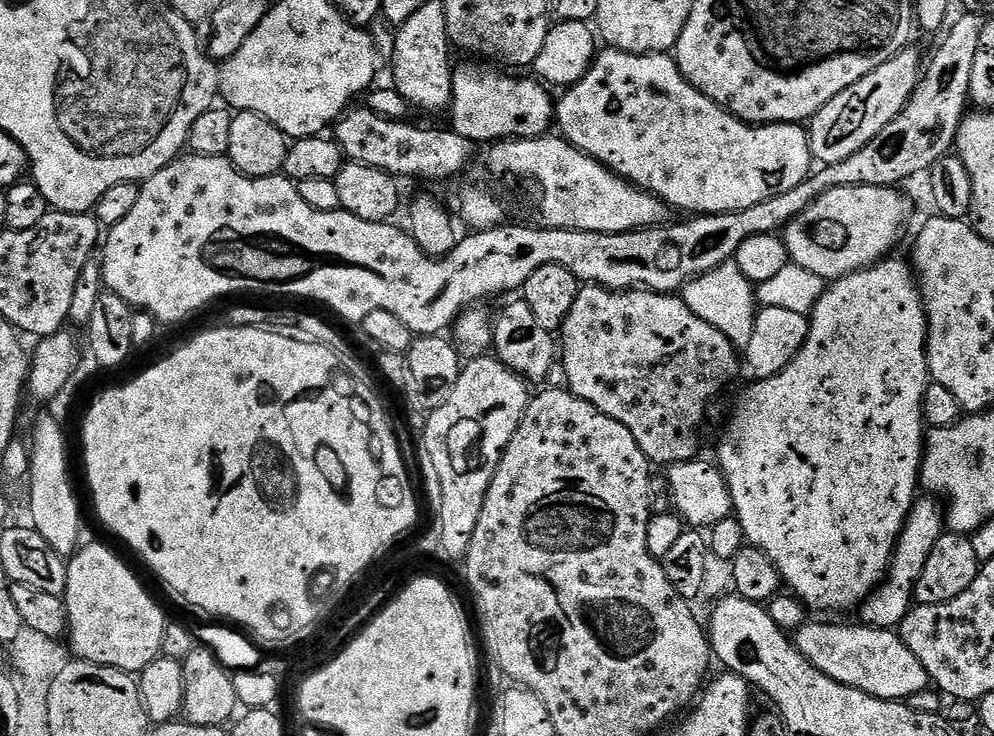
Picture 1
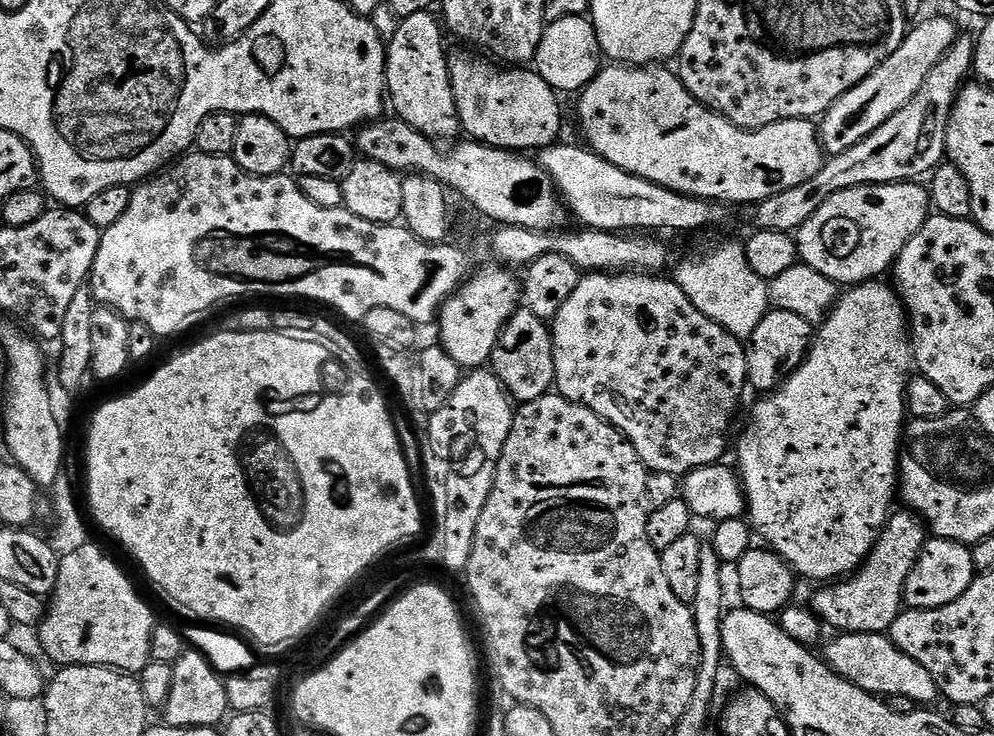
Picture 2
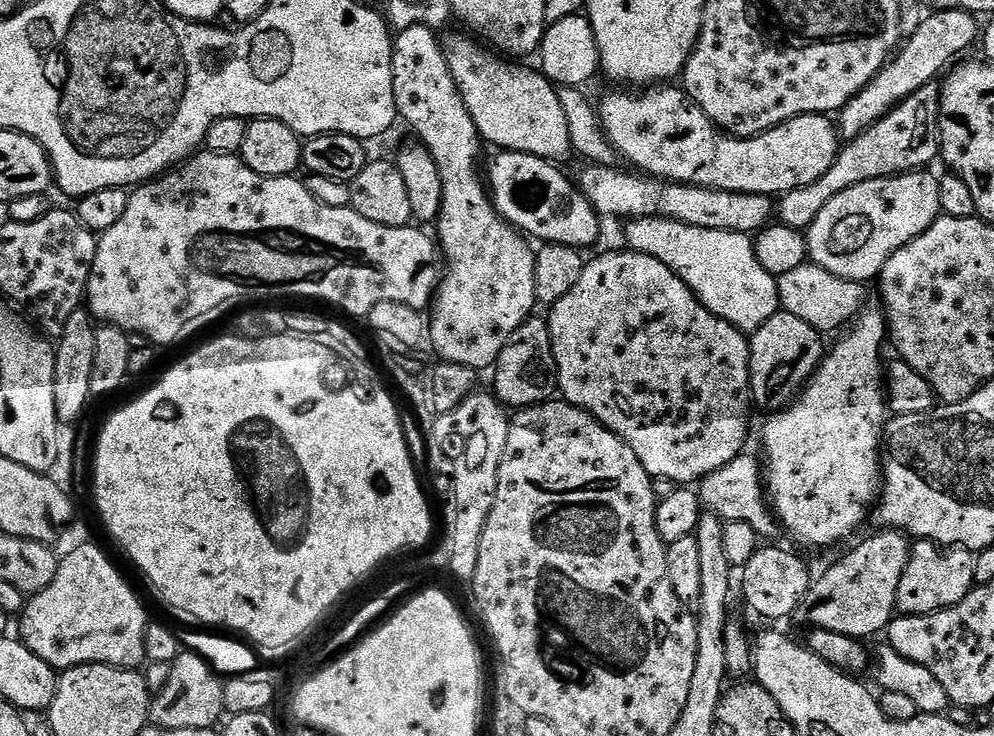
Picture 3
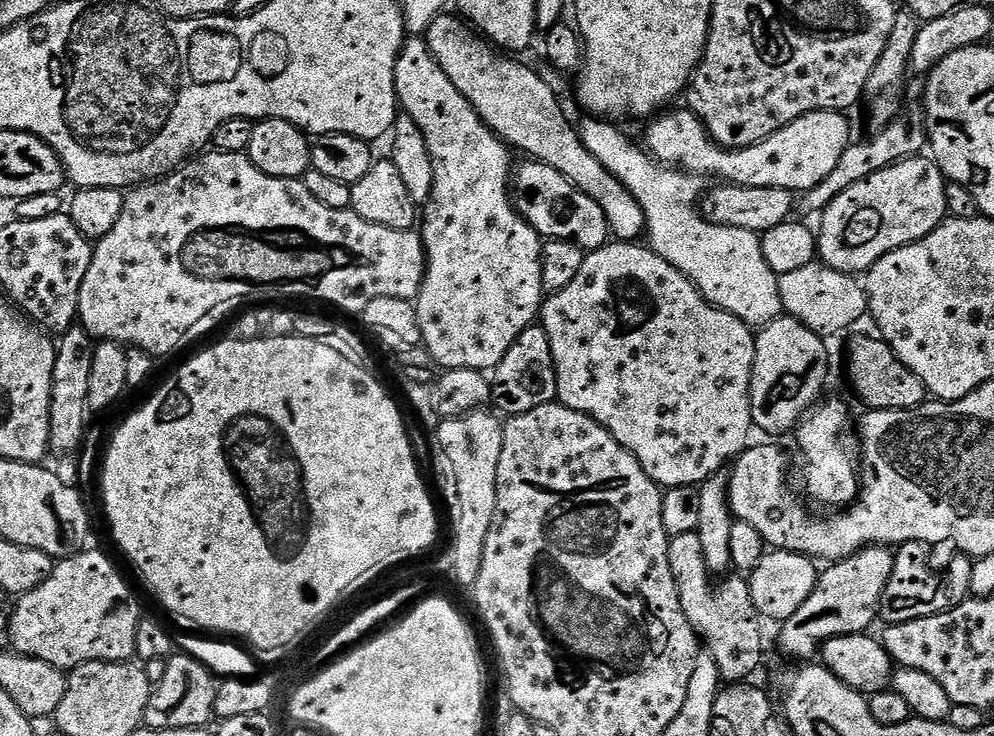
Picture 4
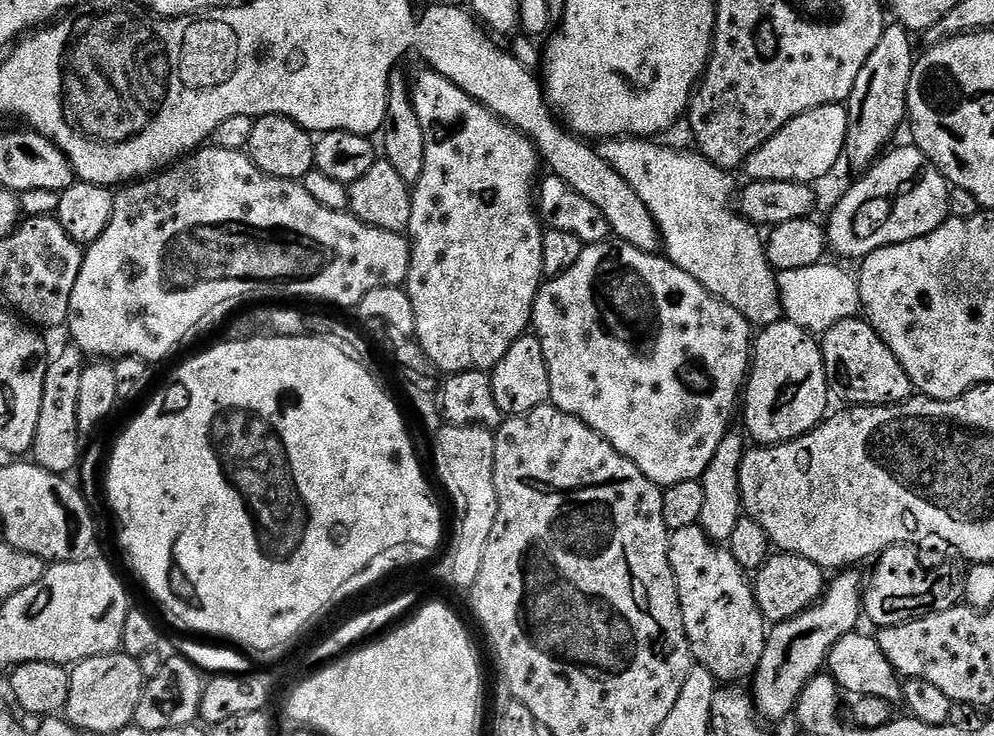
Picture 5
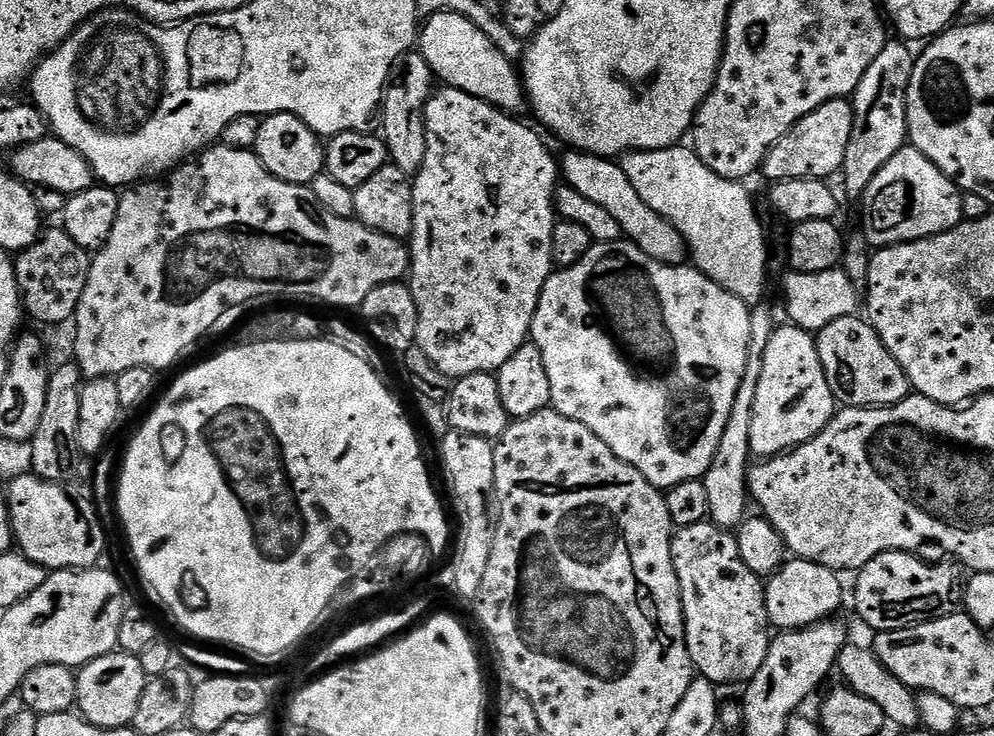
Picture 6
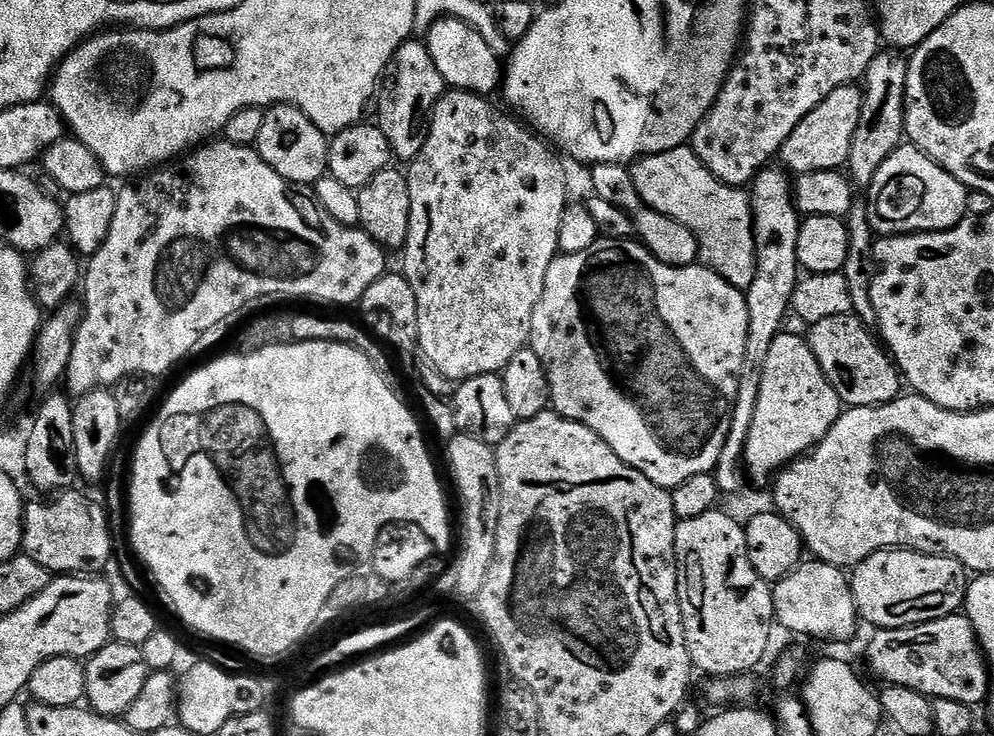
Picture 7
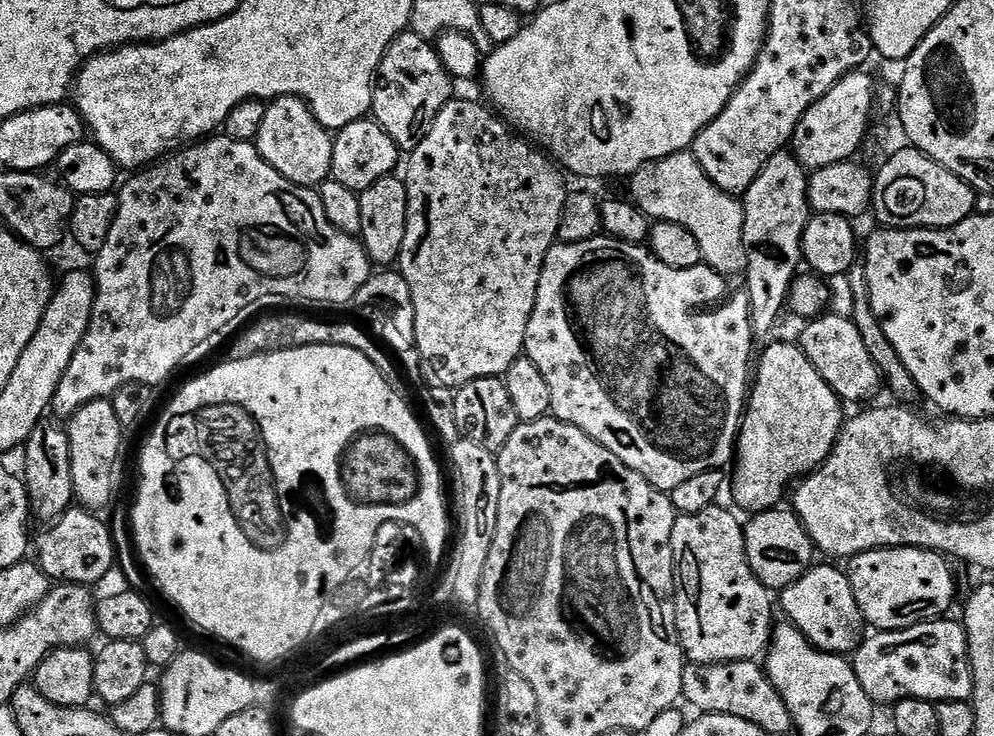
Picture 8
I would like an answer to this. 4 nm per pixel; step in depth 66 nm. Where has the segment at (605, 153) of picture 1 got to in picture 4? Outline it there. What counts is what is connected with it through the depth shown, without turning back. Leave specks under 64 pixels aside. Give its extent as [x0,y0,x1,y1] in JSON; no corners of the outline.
[642,110,853,194]

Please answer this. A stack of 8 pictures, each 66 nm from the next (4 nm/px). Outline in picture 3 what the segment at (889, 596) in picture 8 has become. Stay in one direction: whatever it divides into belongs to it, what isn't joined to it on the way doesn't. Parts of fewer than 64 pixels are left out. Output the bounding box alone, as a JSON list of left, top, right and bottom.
[896,540,976,616]

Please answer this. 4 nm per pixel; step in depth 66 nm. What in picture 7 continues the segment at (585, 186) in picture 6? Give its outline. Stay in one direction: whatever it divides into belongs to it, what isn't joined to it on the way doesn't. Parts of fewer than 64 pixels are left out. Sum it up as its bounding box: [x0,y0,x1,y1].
[590,164,700,268]

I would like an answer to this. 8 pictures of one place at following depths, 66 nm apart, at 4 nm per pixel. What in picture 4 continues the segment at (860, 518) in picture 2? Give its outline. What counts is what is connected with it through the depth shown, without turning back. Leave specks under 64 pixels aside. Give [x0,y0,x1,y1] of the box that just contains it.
[794,400,860,510]

